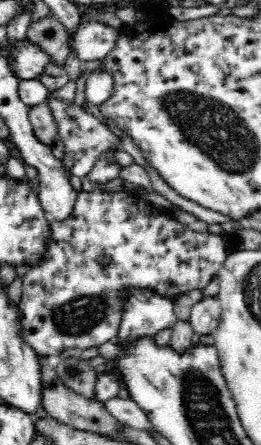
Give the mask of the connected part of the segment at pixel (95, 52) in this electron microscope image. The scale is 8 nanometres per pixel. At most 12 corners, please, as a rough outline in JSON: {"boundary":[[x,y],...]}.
{"boundary":[[88,21],[69,39],[82,63],[103,59],[120,29]]}

